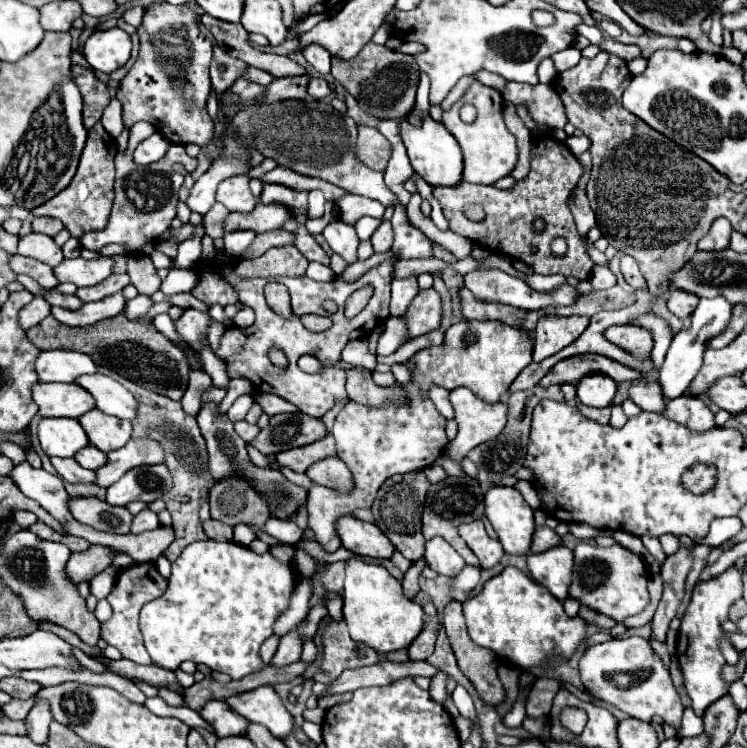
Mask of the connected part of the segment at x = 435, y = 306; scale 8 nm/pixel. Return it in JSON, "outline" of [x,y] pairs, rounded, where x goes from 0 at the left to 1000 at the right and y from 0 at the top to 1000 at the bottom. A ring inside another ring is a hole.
{"outline":[[[580,384],[561,389],[539,421],[542,434],[545,434],[542,456],[588,440],[590,424],[593,424],[590,394]]]}

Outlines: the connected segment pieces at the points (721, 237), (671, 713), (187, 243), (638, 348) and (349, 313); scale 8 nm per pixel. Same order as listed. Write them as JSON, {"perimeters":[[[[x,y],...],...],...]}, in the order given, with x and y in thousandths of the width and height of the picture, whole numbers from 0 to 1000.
{"perimeters":[[[[963,290],[954,295],[952,306],[946,309],[946,314],[933,325],[933,330],[938,336],[963,336],[963,333],[973,333],[976,330],[976,317],[979,317],[979,301],[971,290]]],[[[858,852],[839,854],[818,854],[813,860],[802,860],[788,865],[775,884],[775,902],[783,924],[797,934],[805,934],[839,956],[871,964],[874,959],[885,959],[890,967],[904,975],[912,972],[914,943],[898,913],[898,902],[885,886],[885,881],[874,873],[871,860]]],[[[256,285],[256,301],[261,303],[261,311],[240,325],[240,338],[234,346],[234,358],[253,360],[266,352],[269,344],[269,320],[272,320],[272,306],[269,306],[269,287]]],[[[850,434],[815,437],[810,443],[810,451],[818,459],[834,464],[837,469],[842,469],[858,480],[863,480],[874,467],[874,448],[871,448],[871,443],[866,443],[861,437],[850,437]]],[[[489,381],[481,389],[475,389],[462,405],[462,424],[475,424],[478,418],[483,418],[494,405],[497,394],[499,394],[499,381]]]]}

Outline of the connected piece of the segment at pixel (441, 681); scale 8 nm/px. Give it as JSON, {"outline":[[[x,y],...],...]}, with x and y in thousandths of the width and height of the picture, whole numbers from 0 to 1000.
{"outline":[[[585,900],[585,902],[577,908],[574,926],[577,926],[577,932],[580,932],[585,940],[593,940],[596,932],[598,932],[598,924],[596,924],[596,908],[598,908],[598,900]]]}

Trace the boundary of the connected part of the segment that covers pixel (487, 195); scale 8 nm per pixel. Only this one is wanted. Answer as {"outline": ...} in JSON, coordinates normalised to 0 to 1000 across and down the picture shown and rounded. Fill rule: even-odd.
{"outline":[[[716,180],[711,194],[711,229],[703,239],[692,242],[684,253],[663,253],[657,247],[652,250],[652,247],[633,247],[633,245],[617,242],[614,247],[606,247],[606,250],[585,247],[580,253],[580,261],[593,274],[593,287],[601,295],[601,306],[631,320],[647,333],[676,341],[687,349],[703,349],[716,360],[716,365],[724,365],[724,368],[748,365],[754,370],[788,373],[794,349],[786,338],[786,328],[780,317],[770,303],[764,282],[759,279],[759,266],[764,255],[772,250],[780,231],[783,231],[780,221],[772,215],[772,210],[762,202],[756,191],[746,189],[740,180]],[[625,271],[647,274],[652,285],[649,295],[644,298],[628,295],[620,287],[620,274]],[[716,293],[727,293],[730,298],[727,309],[714,309]],[[743,317],[759,320],[762,333],[754,346],[746,346],[735,333]],[[711,330],[719,330],[719,338],[714,338]]]}

